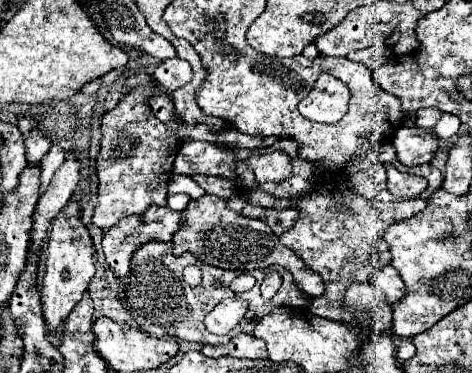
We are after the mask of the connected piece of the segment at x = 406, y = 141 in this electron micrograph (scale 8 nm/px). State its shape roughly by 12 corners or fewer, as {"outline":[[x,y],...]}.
{"outline":[[397,128],[393,146],[405,166],[431,162],[441,146],[429,130]]}

